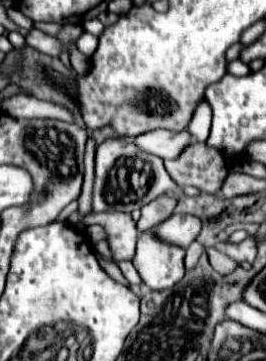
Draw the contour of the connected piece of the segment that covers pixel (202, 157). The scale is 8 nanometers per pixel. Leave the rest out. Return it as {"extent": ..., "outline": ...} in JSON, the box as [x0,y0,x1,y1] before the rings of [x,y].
{"extent":[164,143,228,195],"outline":[[[192,143],[190,149],[184,149],[184,153],[164,163],[170,177],[180,185],[192,185],[200,189],[200,193],[216,195],[220,193],[220,187],[228,175],[226,159],[218,149],[208,147],[206,143]]]}

